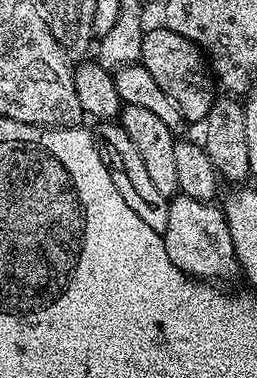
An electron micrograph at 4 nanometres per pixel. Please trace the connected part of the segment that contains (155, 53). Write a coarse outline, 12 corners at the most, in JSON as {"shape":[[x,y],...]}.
{"shape":[[157,25],[140,63],[189,124],[212,108],[210,64],[194,41]]}

